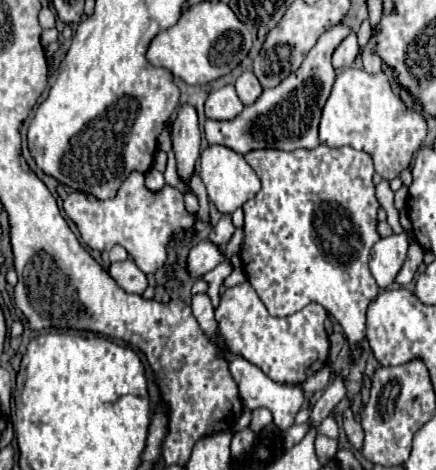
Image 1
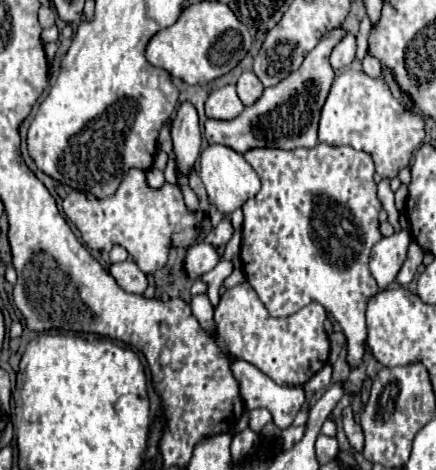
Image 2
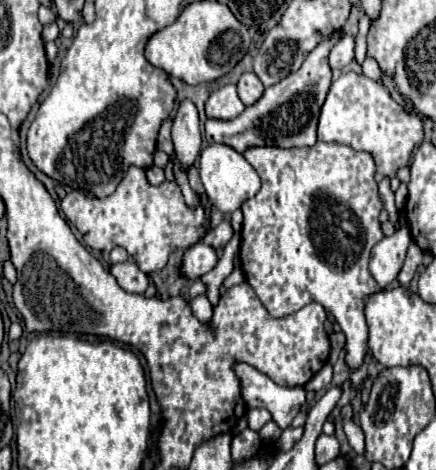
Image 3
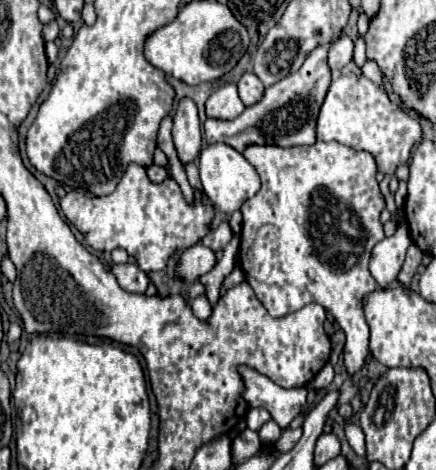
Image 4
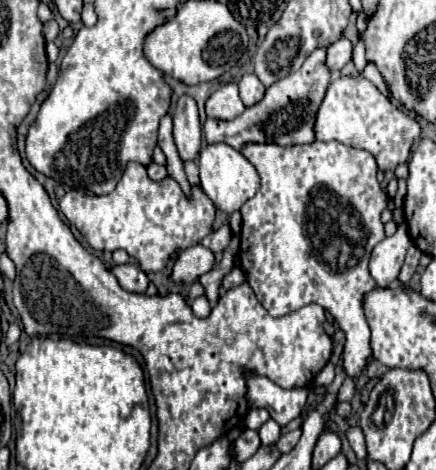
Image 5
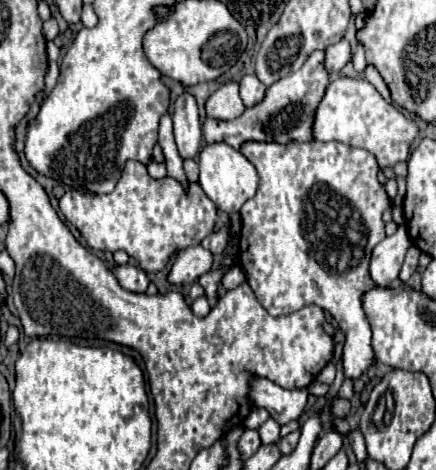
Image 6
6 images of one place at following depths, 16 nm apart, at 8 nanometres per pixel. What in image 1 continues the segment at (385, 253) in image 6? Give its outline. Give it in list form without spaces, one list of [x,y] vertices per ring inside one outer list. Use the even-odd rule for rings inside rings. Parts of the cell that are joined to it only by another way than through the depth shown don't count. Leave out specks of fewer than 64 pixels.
[[[392,234],[388,238],[378,240],[372,246],[370,272],[382,290],[394,282],[396,274],[400,272],[406,260],[406,252],[408,252],[408,238],[404,234]]]

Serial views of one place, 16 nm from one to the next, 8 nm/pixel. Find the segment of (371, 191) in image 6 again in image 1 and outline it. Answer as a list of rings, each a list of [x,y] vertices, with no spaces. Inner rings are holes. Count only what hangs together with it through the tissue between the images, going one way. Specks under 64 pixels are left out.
[[[318,146],[314,150],[294,150],[294,152],[282,152],[282,150],[252,150],[246,156],[246,162],[252,166],[252,170],[258,174],[258,178],[262,180],[262,190],[244,204],[244,252],[240,252],[240,258],[244,260],[244,272],[248,282],[254,286],[254,290],[258,292],[260,300],[266,304],[268,312],[272,316],[288,316],[298,312],[300,308],[304,308],[308,302],[316,302],[320,306],[324,306],[344,328],[344,334],[350,340],[352,346],[352,358],[360,356],[360,348],[358,342],[366,336],[366,308],[372,302],[372,298],[378,296],[378,286],[376,280],[372,278],[370,270],[368,270],[368,256],[370,256],[370,248],[380,240],[378,232],[376,232],[376,224],[378,224],[378,200],[374,196],[374,182],[372,182],[372,174],[374,174],[374,164],[372,158],[366,152],[358,152],[352,146],[340,146],[340,148],[328,148],[328,146]]]

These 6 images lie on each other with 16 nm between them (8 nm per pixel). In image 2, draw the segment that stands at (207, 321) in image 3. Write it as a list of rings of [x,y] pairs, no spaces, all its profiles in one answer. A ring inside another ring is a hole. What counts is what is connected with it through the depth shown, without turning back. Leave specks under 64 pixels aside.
[[[198,294],[192,298],[192,312],[196,316],[196,320],[200,322],[200,326],[210,334],[214,336],[216,332],[216,324],[214,324],[214,308],[208,300],[206,294]]]

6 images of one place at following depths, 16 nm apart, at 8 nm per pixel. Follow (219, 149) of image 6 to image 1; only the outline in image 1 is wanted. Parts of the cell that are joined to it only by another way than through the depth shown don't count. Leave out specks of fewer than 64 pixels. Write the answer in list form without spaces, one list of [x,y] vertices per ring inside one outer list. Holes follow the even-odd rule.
[[[208,146],[200,156],[200,178],[208,190],[210,202],[222,212],[232,214],[236,208],[240,208],[244,202],[248,202],[256,192],[260,190],[260,178],[256,172],[248,166],[248,162],[236,154],[234,150],[226,146]]]

